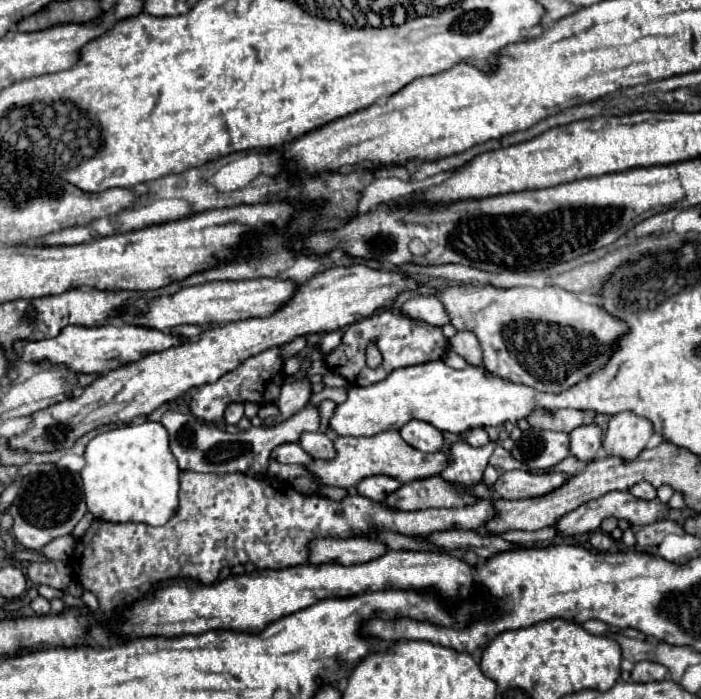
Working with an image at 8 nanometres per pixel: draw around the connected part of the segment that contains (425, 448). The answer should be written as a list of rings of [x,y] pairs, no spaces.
[[[411,420],[399,430],[401,438],[421,452],[437,452],[443,446],[443,436],[437,428],[427,422]]]

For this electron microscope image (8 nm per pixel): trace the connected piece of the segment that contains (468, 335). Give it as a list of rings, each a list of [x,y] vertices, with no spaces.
[[[457,332],[448,340],[450,350],[461,354],[466,362],[481,366],[483,364],[483,356],[481,356],[481,346],[479,340],[475,338],[473,332]]]

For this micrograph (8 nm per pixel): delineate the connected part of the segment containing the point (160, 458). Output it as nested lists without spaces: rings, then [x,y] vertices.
[[[145,420],[97,434],[85,450],[87,466],[81,470],[85,500],[97,520],[143,522],[163,526],[177,508],[179,464],[169,446],[169,434],[161,422]]]

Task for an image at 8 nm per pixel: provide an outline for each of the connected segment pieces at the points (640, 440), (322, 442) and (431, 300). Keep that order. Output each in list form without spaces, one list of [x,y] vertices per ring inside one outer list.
[[[621,412],[609,420],[607,432],[603,436],[603,450],[607,456],[635,460],[635,456],[645,450],[651,434],[653,426],[649,420],[639,418],[631,412]]]
[[[303,432],[303,436],[299,438],[299,444],[311,458],[327,460],[335,456],[333,440],[321,432]]]
[[[415,296],[407,300],[403,306],[403,312],[415,320],[423,320],[433,326],[443,326],[447,324],[447,312],[443,312],[443,304],[435,300],[435,296]]]

